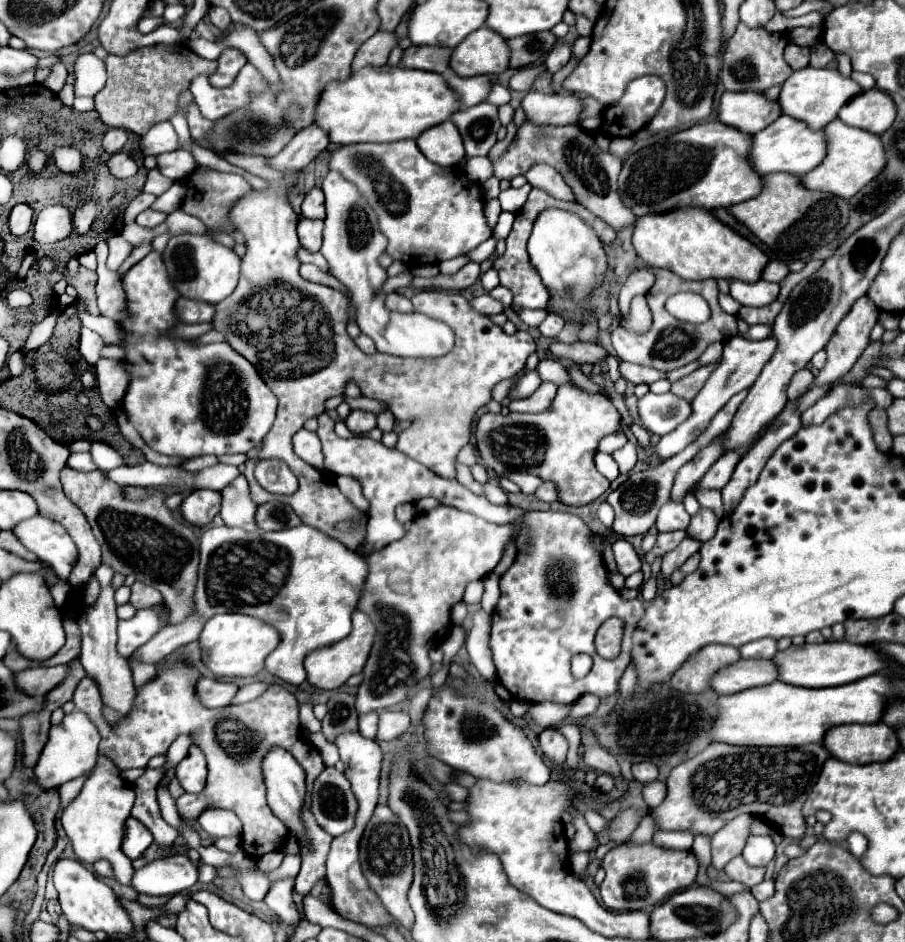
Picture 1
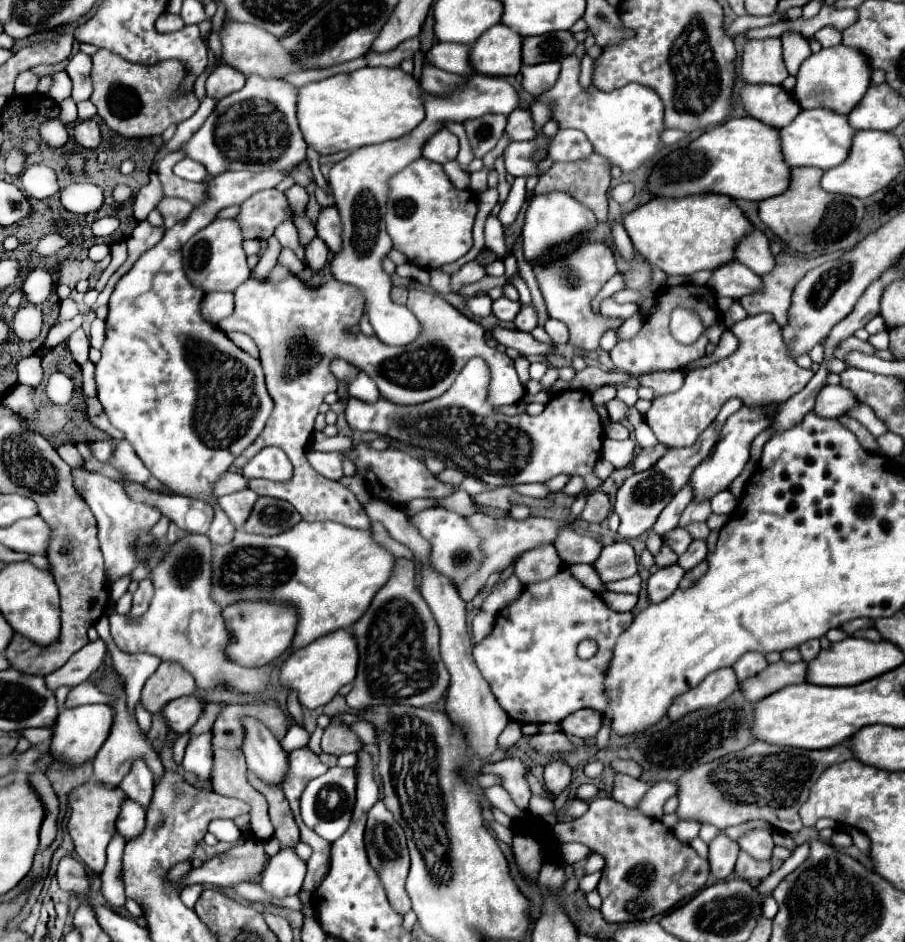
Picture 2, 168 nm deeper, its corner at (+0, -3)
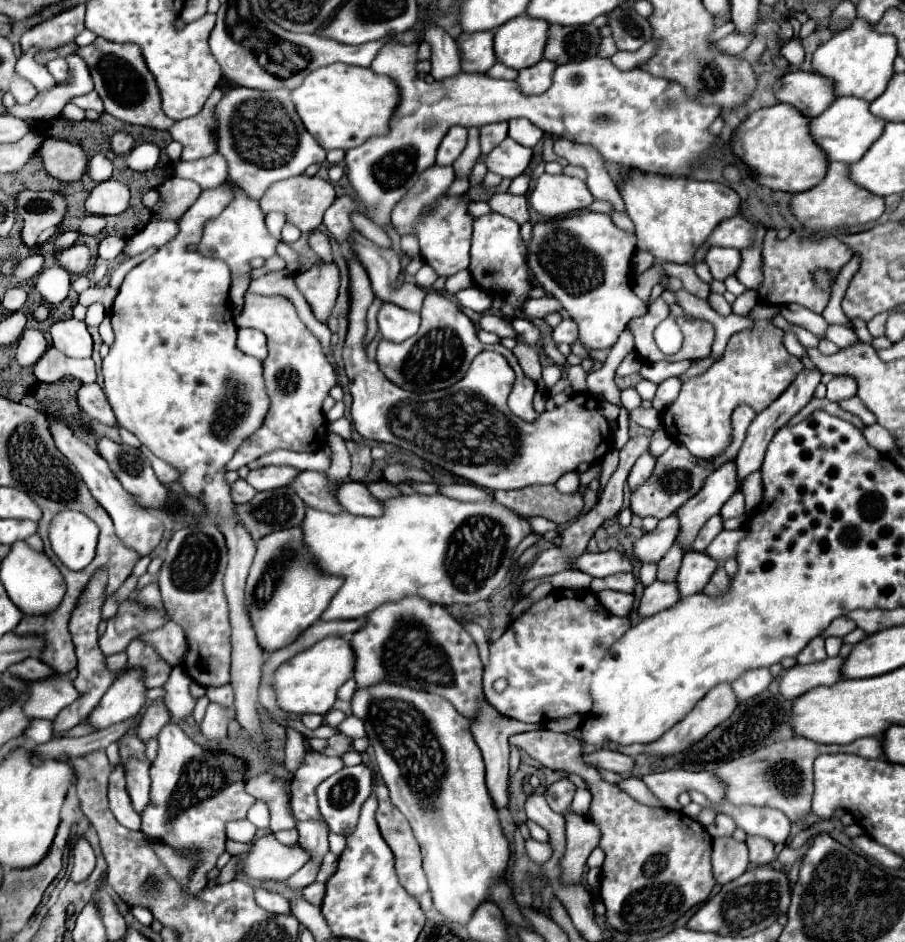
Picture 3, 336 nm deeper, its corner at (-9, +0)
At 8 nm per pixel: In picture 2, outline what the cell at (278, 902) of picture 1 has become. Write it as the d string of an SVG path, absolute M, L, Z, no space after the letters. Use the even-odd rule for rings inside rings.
M286 847L270 859L260 885L276 897L286 897L296 895L302 889L304 877L306 861L296 855L294 847Z

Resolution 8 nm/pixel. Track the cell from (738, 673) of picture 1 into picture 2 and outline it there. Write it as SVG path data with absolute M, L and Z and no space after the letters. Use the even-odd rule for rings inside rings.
M778 661L778 663L768 665L756 677L744 681L740 685L740 689L742 689L742 693L748 701L760 701L760 699L784 689L786 685L804 683L806 681L806 671L808 671L806 661L798 661L798 663Z

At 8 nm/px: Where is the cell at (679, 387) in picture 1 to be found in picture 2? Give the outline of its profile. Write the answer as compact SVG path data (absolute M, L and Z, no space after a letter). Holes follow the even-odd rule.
M758 313L758 315L752 315L752 317L746 317L738 323L732 325L730 329L740 345L738 349L722 359L720 363L714 363L706 369L694 369L694 371L688 371L684 375L684 385L682 389L678 389L676 393L670 393L670 395L664 395L664 397L656 397L652 401L652 407L650 411L646 413L646 423L650 425L650 429L654 431L654 435L658 437L660 443L668 445L668 447L690 447L696 443L696 439L702 435L702 431L716 419L720 407L732 399L732 397L738 397L746 407L750 409L756 409L756 407L762 407L762 405L770 405L770 403L784 403L788 401L792 395L796 395L800 389L806 387L806 383L812 379L812 371L808 369L800 369L794 359L786 353L788 347L782 339L782 327L776 325L774 317L770 313Z

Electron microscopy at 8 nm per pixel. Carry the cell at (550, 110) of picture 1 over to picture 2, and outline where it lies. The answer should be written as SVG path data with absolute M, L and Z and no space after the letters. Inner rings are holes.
M516 109L514 113L508 115L508 123L506 123L506 135L510 137L510 141L530 141L536 137L534 133L534 121L530 111L526 109Z

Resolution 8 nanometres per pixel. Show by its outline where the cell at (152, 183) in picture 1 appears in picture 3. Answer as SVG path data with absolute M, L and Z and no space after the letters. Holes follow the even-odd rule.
M215 88L209 100L205 102L203 110L193 116L179 120L169 132L173 140L183 144L181 160L197 160L209 154L215 154L215 122L213 122L213 106L221 100L221 90Z

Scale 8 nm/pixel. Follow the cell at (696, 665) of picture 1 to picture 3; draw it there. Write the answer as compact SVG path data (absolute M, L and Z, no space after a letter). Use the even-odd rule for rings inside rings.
M729 682L717 684L713 690L709 690L709 692L695 704L695 708L693 708L681 722L677 722L671 730L667 730L657 742L647 744L647 746L641 746L641 744L619 746L619 744L615 744L615 742L609 742L607 748L619 750L619 752L623 752L623 754L627 754L627 756L637 756L637 754L641 754L641 752L649 752L649 754L675 754L675 752L685 750L689 744L697 742L697 738L703 738L709 730L713 730L713 726L719 726L721 722L725 722L725 718L729 718L729 714L735 710L735 706L737 706L737 696L735 696L735 692L733 692L733 686L731 686Z

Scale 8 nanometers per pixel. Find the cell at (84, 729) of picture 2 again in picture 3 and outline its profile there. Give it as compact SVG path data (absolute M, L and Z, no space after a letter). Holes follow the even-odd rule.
M139 670L125 672L111 690L101 698L101 704L87 716L87 722L95 730L109 728L111 724L125 722L131 716L139 714L145 706L145 686Z

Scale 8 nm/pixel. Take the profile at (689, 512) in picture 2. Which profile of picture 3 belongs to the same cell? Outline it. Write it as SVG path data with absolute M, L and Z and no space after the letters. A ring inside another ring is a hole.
M673 544L669 548L669 552L659 560L659 572L657 572L657 578L659 580L675 580L677 578L677 572L679 572L679 566L681 566L681 558L683 558L685 550L681 548L681 544Z

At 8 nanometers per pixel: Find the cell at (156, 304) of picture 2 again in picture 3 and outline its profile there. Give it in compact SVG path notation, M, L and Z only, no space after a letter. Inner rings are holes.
M225 180L217 188L203 190L197 202L179 220L179 234L161 246L149 260L135 266L123 280L121 290L113 302L111 324L115 332L115 342L109 354L103 358L103 388L109 404L117 416L121 428L133 432L143 446L147 446L157 458L165 460L179 472L179 484L183 490L197 498L207 512L217 520L217 528L225 536L229 550L229 564L225 572L225 594L229 600L231 628L233 628L233 666L231 666L231 686L235 690L235 710L237 722L251 734L253 740L265 744L267 734L261 726L261 716L257 712L257 686L261 678L263 650L257 646L251 622L245 614L243 588L255 556L255 542L235 514L235 502L231 498L231 484L227 482L227 462L239 450L239 446L263 426L269 412L269 396L263 378L261 360L249 356L237 348L237 326L233 322L229 304L229 268L225 262L207 260L199 254L197 244L203 228L209 220L217 218L225 206L235 196L237 184Z

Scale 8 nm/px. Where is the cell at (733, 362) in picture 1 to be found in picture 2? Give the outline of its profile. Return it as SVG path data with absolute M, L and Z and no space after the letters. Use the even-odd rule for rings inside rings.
M658 443L656 447L650 447L650 449L642 449L642 451L634 457L634 461L632 461L634 473L644 471L644 469L650 469L650 465L654 465L668 449L670 449L670 447L666 447L666 445L662 445L662 443Z

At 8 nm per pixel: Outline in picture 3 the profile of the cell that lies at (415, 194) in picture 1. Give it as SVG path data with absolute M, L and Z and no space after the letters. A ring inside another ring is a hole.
M431 166L419 174L415 186L393 208L393 228L399 236L413 234L419 240L423 260L439 274L453 276L469 266L469 246L475 218L469 214L471 200L465 196L449 196L449 186L455 180L453 166Z

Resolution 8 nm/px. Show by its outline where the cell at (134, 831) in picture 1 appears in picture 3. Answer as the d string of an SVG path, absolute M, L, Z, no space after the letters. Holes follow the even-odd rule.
M139 760L125 762L125 774L127 774L129 798L133 802L135 812L141 814L145 810L145 806L149 804L149 786L151 786L149 766Z

